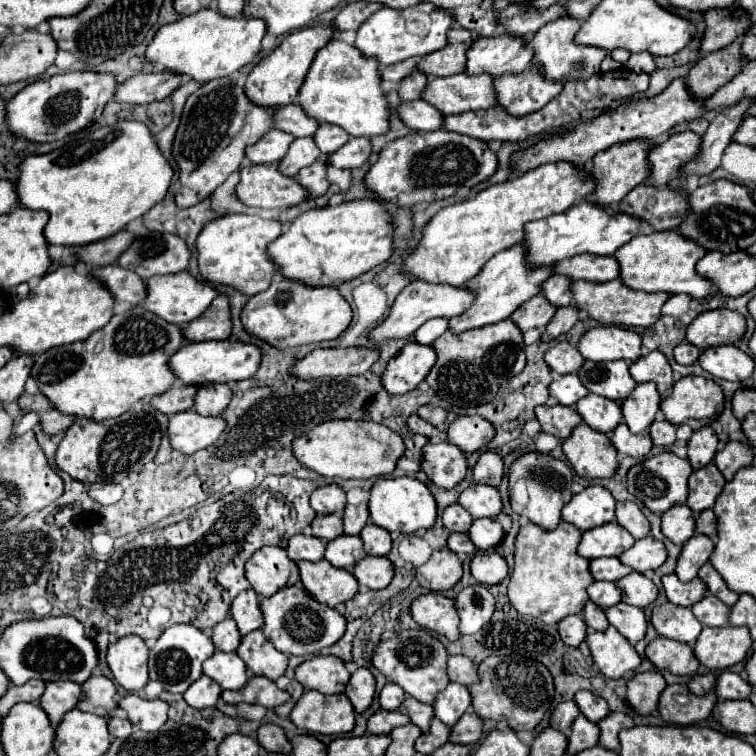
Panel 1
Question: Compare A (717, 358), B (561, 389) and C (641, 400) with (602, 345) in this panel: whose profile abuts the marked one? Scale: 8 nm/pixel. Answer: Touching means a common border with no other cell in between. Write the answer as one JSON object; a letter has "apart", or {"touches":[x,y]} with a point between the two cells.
{"A":"apart","B":"apart","C":"apart"}

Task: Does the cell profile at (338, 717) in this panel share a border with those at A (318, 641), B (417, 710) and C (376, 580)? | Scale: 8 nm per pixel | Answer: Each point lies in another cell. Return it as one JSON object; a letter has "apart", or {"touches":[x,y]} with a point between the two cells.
{"A":"apart","B":"apart","C":"apart"}

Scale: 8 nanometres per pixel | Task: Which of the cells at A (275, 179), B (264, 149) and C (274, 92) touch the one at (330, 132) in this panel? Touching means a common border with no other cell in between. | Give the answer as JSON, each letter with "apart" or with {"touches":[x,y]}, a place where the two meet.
{"A":"apart","B":"apart","C":"apart"}

